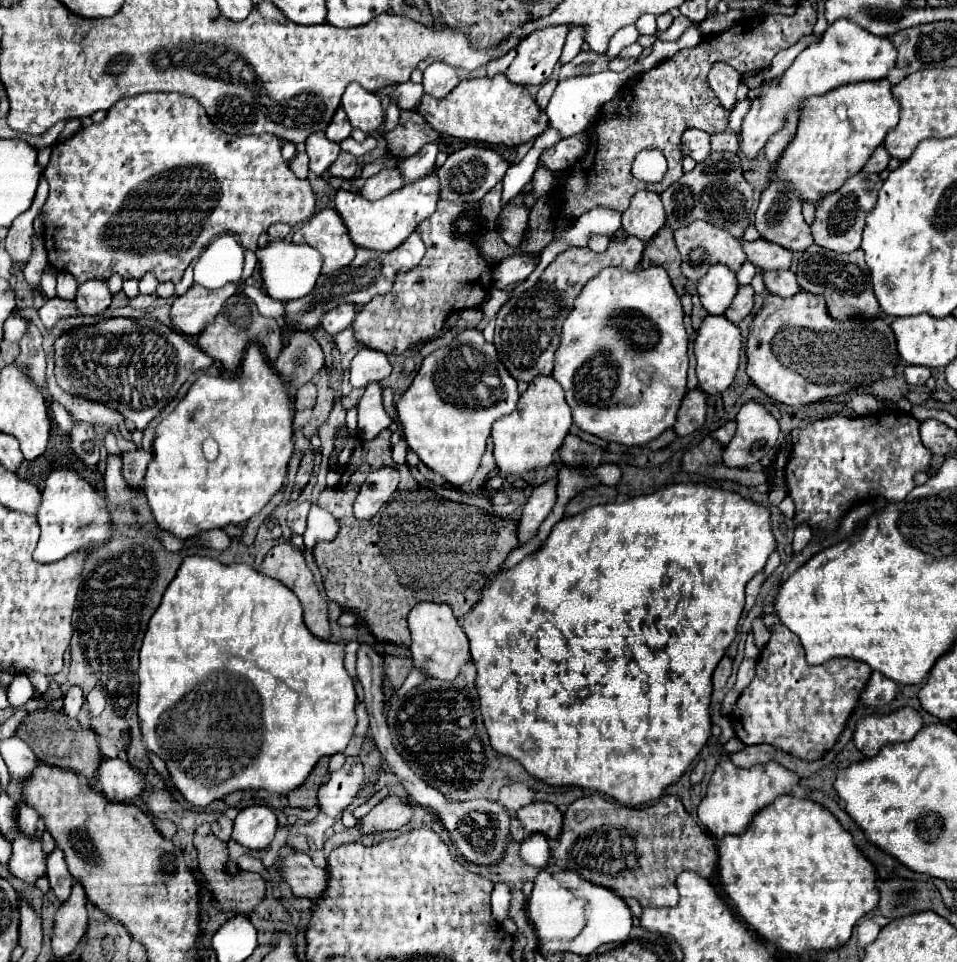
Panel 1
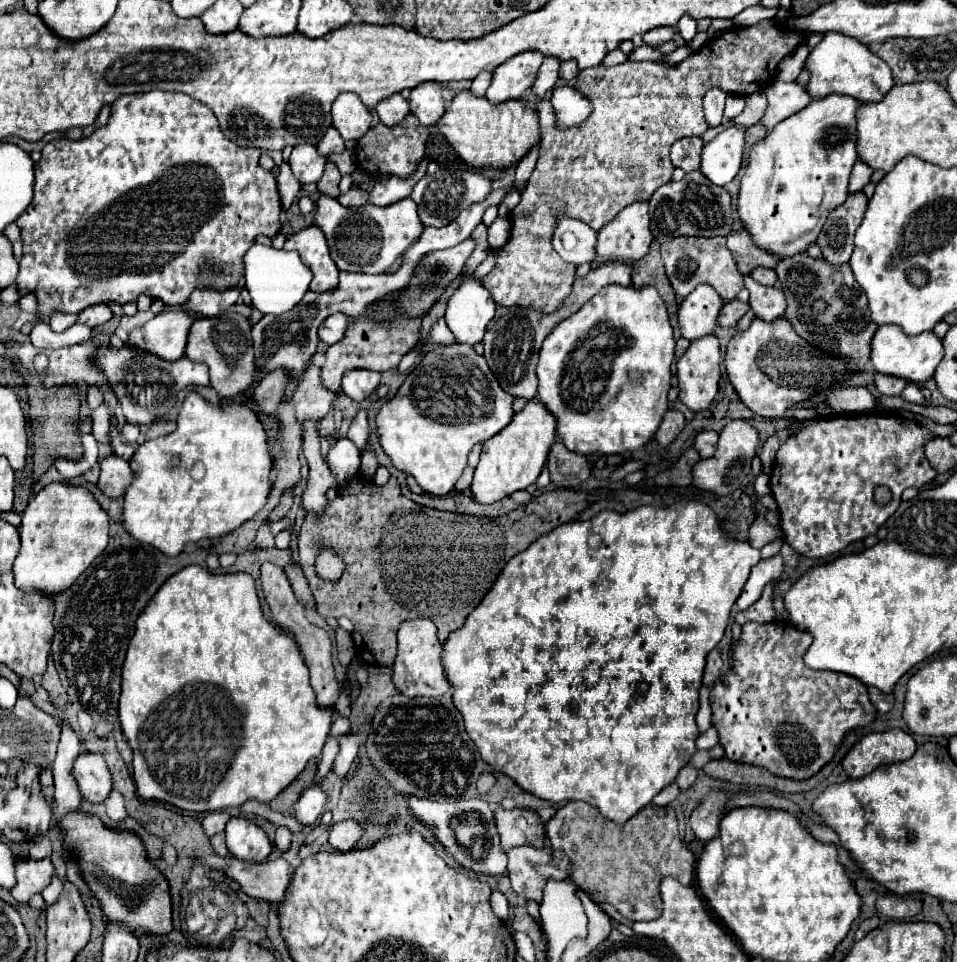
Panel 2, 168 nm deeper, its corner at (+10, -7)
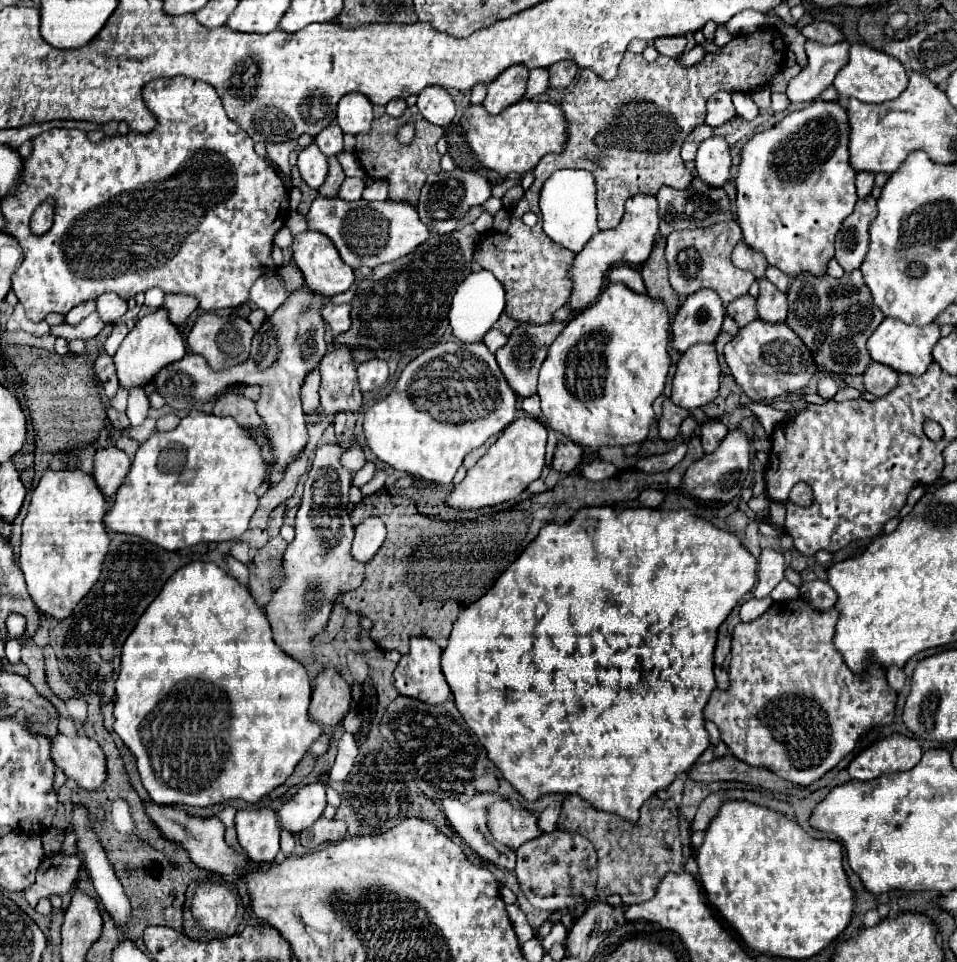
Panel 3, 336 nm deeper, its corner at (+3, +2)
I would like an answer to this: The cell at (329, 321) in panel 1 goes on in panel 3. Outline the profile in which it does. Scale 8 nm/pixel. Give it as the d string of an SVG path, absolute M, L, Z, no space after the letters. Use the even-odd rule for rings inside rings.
M326 304L322 308L322 318L334 334L342 334L350 328L350 304Z

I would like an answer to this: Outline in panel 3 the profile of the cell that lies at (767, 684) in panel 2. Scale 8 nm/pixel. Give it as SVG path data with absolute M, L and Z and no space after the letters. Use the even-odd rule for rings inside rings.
M796 598L796 600L786 600L786 602L772 602L772 606L768 608L766 614L762 614L760 618L756 618L754 622L748 622L748 624L740 622L734 628L734 634L732 634L732 662L730 662L730 670L728 670L730 672L730 688L712 692L712 698L704 708L704 716L706 716L706 720L710 720L718 726L722 742L730 748L730 752L738 760L742 760L750 766L762 766L762 768L770 770L772 774L778 774L782 780L788 780L788 782L794 782L794 784L800 784L800 786L808 786L814 780L822 778L828 770L832 770L844 756L848 756L854 750L858 738L864 732L868 732L874 726L892 724L894 712L896 712L896 698L898 698L896 690L892 690L888 686L886 672L878 670L878 666L874 666L874 670L868 670L866 674L854 674L846 666L846 662L842 662L842 654L838 654L838 650L834 650L834 644L832 644L836 620L838 620L838 610L818 612L804 598Z

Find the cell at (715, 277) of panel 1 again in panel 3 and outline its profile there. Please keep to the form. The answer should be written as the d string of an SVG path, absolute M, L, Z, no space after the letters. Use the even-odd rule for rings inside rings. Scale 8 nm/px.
M698 290L678 308L672 322L672 348L684 354L700 342L714 342L724 318L722 300L714 290Z

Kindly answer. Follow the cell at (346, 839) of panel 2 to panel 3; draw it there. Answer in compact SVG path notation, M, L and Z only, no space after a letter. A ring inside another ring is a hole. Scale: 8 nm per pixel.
M320 816L298 836L304 848L316 848L322 842L340 842L342 838L346 838L346 824L342 820L328 820L324 816Z

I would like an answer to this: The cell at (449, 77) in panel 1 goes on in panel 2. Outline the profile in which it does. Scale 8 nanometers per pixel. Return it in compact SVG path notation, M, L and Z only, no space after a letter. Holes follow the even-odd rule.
M421 83L409 95L411 113L421 121L421 125L435 125L445 113L445 101L441 97L439 83Z

